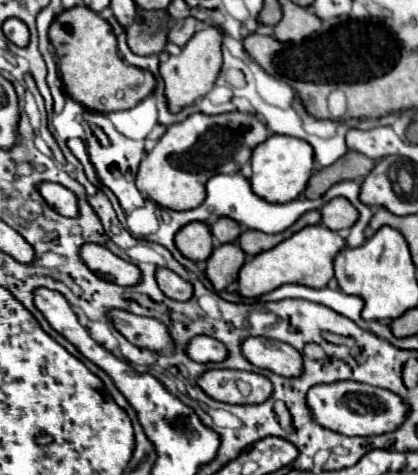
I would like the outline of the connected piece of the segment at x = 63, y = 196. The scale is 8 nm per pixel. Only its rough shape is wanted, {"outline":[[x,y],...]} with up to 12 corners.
{"outline":[[53,182],[39,192],[55,212],[67,218],[79,214],[77,196]]}

